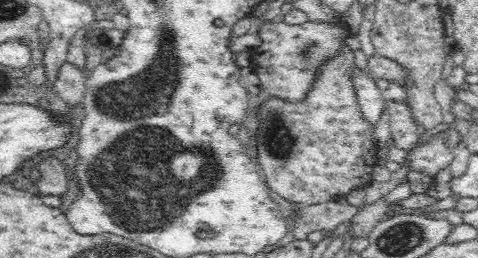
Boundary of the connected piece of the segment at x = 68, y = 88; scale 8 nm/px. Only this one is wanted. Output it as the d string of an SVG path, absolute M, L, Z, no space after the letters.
M67 63L63 64L56 73L52 91L54 91L55 97L58 97L60 101L64 101L64 105L76 110L77 107L72 107L72 105L78 105L78 101L83 97L84 75L81 71L69 67Z

